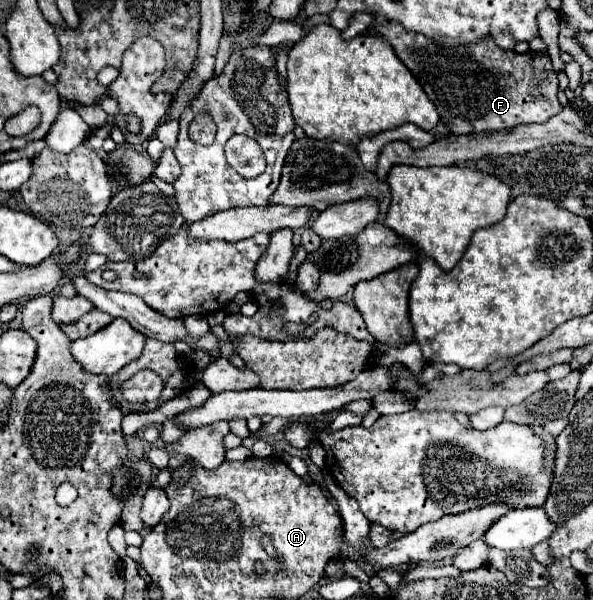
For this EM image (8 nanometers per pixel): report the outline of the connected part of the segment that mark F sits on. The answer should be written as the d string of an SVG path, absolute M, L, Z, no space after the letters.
M388 21L368 29L384 35L402 63L412 71L422 89L434 101L442 123L454 135L490 133L510 129L522 123L542 123L562 111L558 103L558 79L548 53L502 51L492 39L474 45L446 47L424 35L408 33L398 23Z

